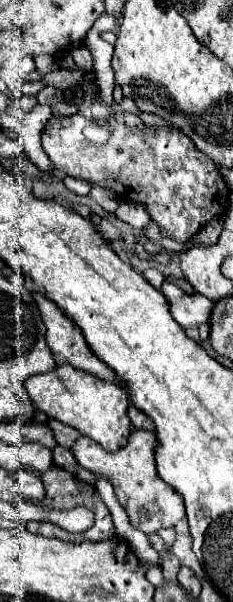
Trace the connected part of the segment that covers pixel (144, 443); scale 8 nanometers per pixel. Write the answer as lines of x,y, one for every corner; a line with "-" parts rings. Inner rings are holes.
133,430
129,434
127,446
123,446
117,452
107,452
91,438
79,436
75,440
71,452
73,452
75,460
79,462
79,466
83,466
85,470
89,470
93,474
105,476
113,484
115,494
117,494
121,506
127,510
129,522
133,528
137,528
145,534
151,534
151,532
157,532
161,528
171,528
181,518
185,518
185,506
183,506
181,494
157,476
157,470
155,470
155,434
153,432

